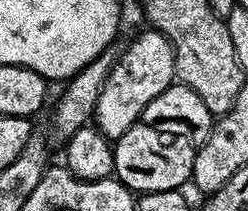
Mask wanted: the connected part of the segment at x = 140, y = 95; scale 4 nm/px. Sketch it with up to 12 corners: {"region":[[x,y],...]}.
{"region":[[147,28],[112,67],[93,124],[117,139],[175,80],[174,48]]}

